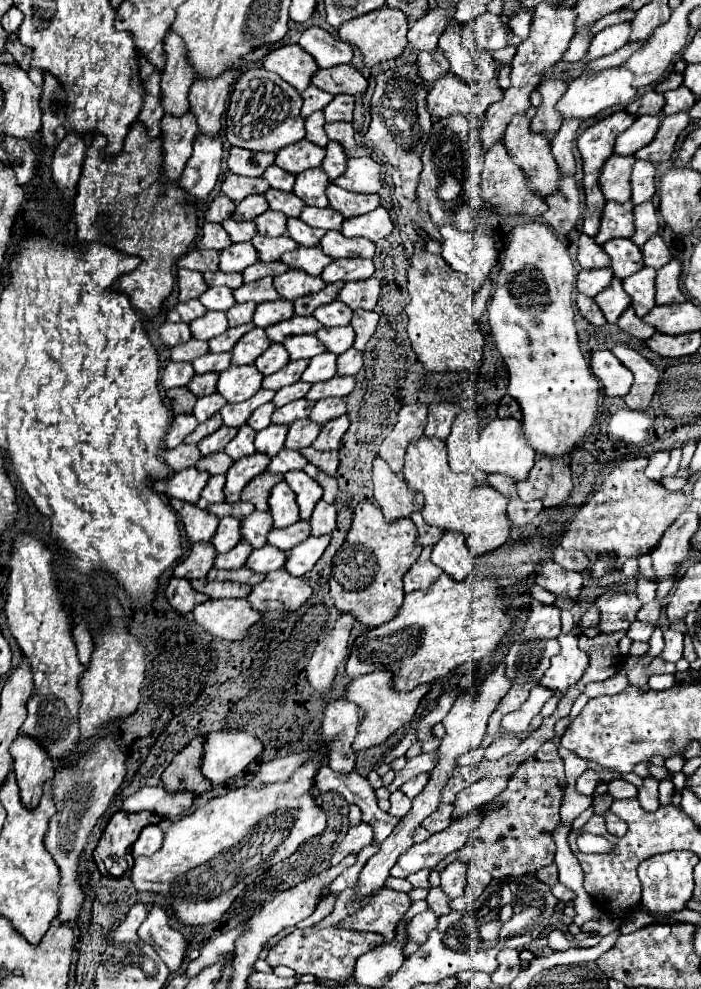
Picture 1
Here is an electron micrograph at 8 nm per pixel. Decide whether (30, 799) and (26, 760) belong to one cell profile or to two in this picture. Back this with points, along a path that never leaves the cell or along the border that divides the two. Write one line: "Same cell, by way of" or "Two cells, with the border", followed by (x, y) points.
Same cell, by way of (33, 763)

